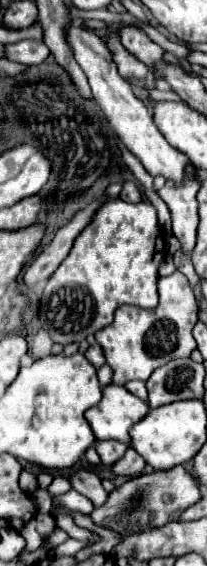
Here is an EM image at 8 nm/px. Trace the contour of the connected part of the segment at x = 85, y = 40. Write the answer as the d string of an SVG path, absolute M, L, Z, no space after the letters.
M71 26L69 32L67 32L67 40L69 40L69 46L73 48L77 64L83 68L83 72L89 78L89 86L93 90L93 98L97 100L97 104L105 112L105 116L111 122L115 134L121 138L121 142L127 146L127 150L133 156L139 158L139 162L145 166L145 170L153 178L155 176L163 176L165 180L171 180L171 182L179 184L187 176L187 168L191 166L189 158L183 152L175 150L165 140L165 136L161 136L159 128L153 122L153 114L149 112L149 108L145 106L145 102L139 100L133 94L131 84L119 76L117 66L113 64L111 52L107 50L103 38L99 38L91 30L83 30L79 26Z

